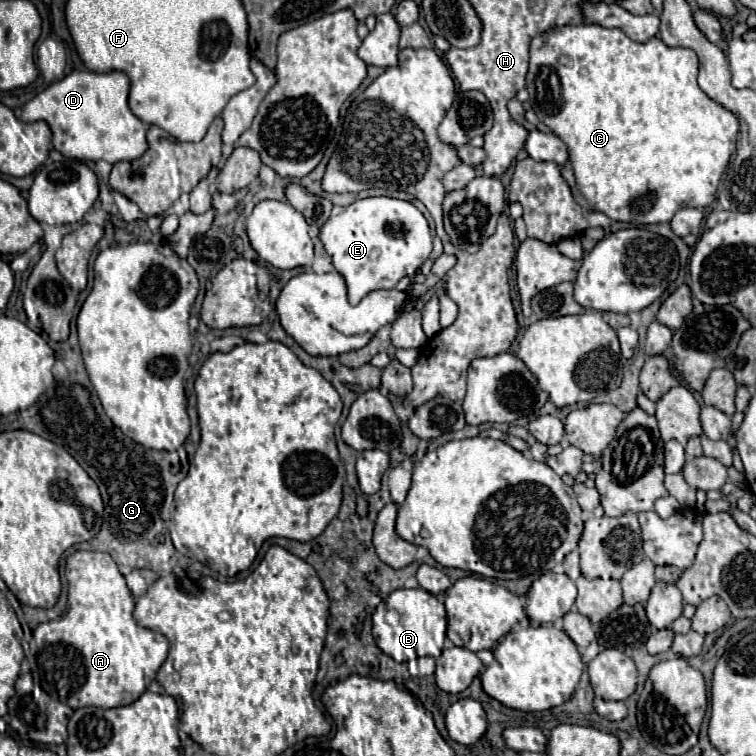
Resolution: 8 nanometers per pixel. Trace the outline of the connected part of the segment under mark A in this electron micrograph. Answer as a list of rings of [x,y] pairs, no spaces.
[[[75,551],[73,555],[67,557],[65,577],[69,581],[67,611],[59,619],[41,623],[33,631],[31,655],[27,657],[27,661],[31,665],[31,675],[35,683],[43,691],[47,691],[53,699],[67,703],[71,709],[87,705],[109,709],[133,703],[149,687],[159,667],[167,659],[169,651],[167,637],[147,627],[139,627],[139,623],[133,619],[135,597],[131,595],[127,579],[123,579],[111,555],[101,551]]]

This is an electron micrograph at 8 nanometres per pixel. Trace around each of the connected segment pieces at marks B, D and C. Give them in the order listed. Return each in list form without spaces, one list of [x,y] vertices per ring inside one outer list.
[[[395,589],[389,597],[379,603],[373,613],[375,643],[385,655],[405,663],[411,677],[434,675],[436,659],[441,655],[445,643],[445,627],[445,605],[425,589]]]
[[[73,71],[33,97],[23,107],[21,121],[43,119],[53,131],[53,147],[65,157],[73,157],[79,161],[105,159],[109,163],[137,159],[147,149],[147,129],[145,123],[129,109],[127,97],[129,77],[123,71]]]
[[[567,25],[567,27],[553,29],[553,31],[533,37],[531,63],[529,63],[529,73],[527,73],[529,103],[533,111],[537,113],[537,119],[545,123],[561,141],[567,143],[571,165],[573,165],[575,179],[577,179],[577,189],[587,199],[591,209],[605,213],[613,221],[649,225],[649,223],[669,221],[675,215],[675,211],[681,207],[707,207],[715,201],[721,175],[725,173],[731,153],[735,151],[739,121],[731,111],[727,111],[723,105],[715,103],[711,97],[707,97],[701,91],[701,87],[697,85],[697,73],[699,73],[699,59],[695,51],[685,49],[685,47],[669,47],[659,37],[649,39],[647,43],[635,43],[623,31],[605,29],[601,25]]]

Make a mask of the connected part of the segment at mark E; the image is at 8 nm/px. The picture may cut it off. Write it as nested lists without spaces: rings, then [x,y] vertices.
[[[367,197],[351,203],[343,213],[327,219],[319,239],[347,283],[351,305],[371,291],[395,289],[403,277],[421,269],[433,251],[433,235],[425,215],[411,201],[393,197]]]

